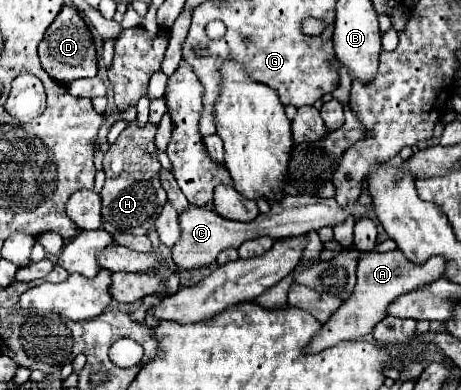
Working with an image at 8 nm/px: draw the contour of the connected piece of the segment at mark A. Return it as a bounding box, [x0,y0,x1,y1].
[303,250,445,354]

